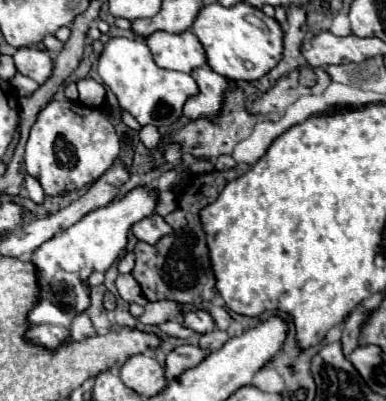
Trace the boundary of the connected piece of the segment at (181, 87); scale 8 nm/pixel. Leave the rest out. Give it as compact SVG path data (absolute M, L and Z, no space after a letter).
M113 37L105 45L97 63L97 73L105 87L115 93L121 109L131 113L141 125L155 125L165 131L179 123L185 101L199 93L199 87L191 75L157 67L149 47L129 37Z

